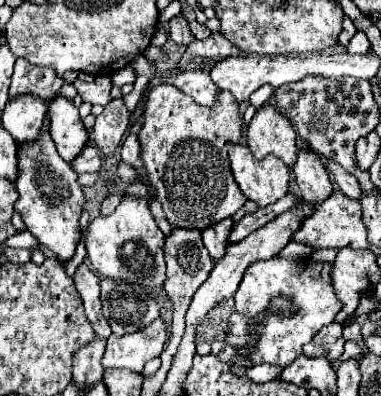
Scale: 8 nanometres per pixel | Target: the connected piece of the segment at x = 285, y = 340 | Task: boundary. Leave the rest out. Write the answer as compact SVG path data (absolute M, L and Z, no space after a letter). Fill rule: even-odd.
M270 258L264 262L254 262L246 270L234 294L234 302L236 312L246 314L246 318L250 318L250 322L254 322L254 328L258 330L258 342L254 342L254 350L238 350L238 348L234 350L252 364L274 364L274 366L288 366L296 356L300 356L302 346L310 342L322 326L330 324L342 308L330 282L330 264L312 262L310 258L300 260ZM276 296L284 296L292 302L292 306L296 306L292 316L286 316L280 310L278 314L274 314L274 310L270 310L270 302Z

